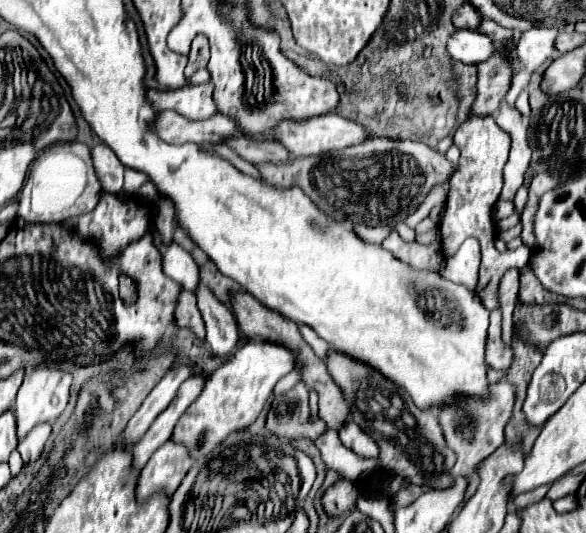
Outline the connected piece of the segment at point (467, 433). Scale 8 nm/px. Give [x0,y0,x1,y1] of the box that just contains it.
[438,381,516,503]

